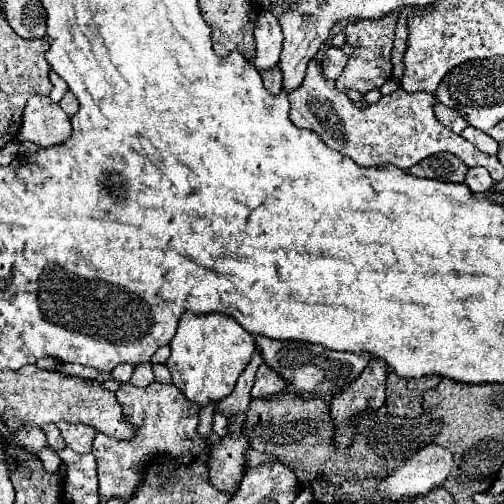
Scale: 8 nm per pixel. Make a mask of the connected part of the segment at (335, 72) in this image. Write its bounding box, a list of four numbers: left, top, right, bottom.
[322,47,348,79]

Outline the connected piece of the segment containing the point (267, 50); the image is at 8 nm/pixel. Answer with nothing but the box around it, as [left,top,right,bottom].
[254,11,282,69]

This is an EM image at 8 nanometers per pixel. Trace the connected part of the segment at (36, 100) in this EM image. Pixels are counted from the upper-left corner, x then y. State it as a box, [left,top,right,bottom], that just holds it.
[18,95,72,147]

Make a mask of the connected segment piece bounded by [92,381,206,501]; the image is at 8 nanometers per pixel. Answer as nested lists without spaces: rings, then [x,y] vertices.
[[[130,383],[122,385],[116,391],[118,401],[124,407],[124,415],[134,425],[140,425],[136,431],[136,437],[132,441],[114,441],[110,443],[110,437],[104,433],[98,433],[94,437],[92,455],[98,463],[98,481],[100,481],[100,501],[106,501],[110,497],[120,497],[124,501],[130,501],[130,497],[136,491],[140,473],[144,469],[144,463],[154,453],[168,453],[178,457],[178,461],[188,463],[194,457],[206,455],[206,441],[198,437],[196,425],[198,425],[198,405],[190,403],[182,391],[172,383],[150,383],[148,387],[140,389]]]

